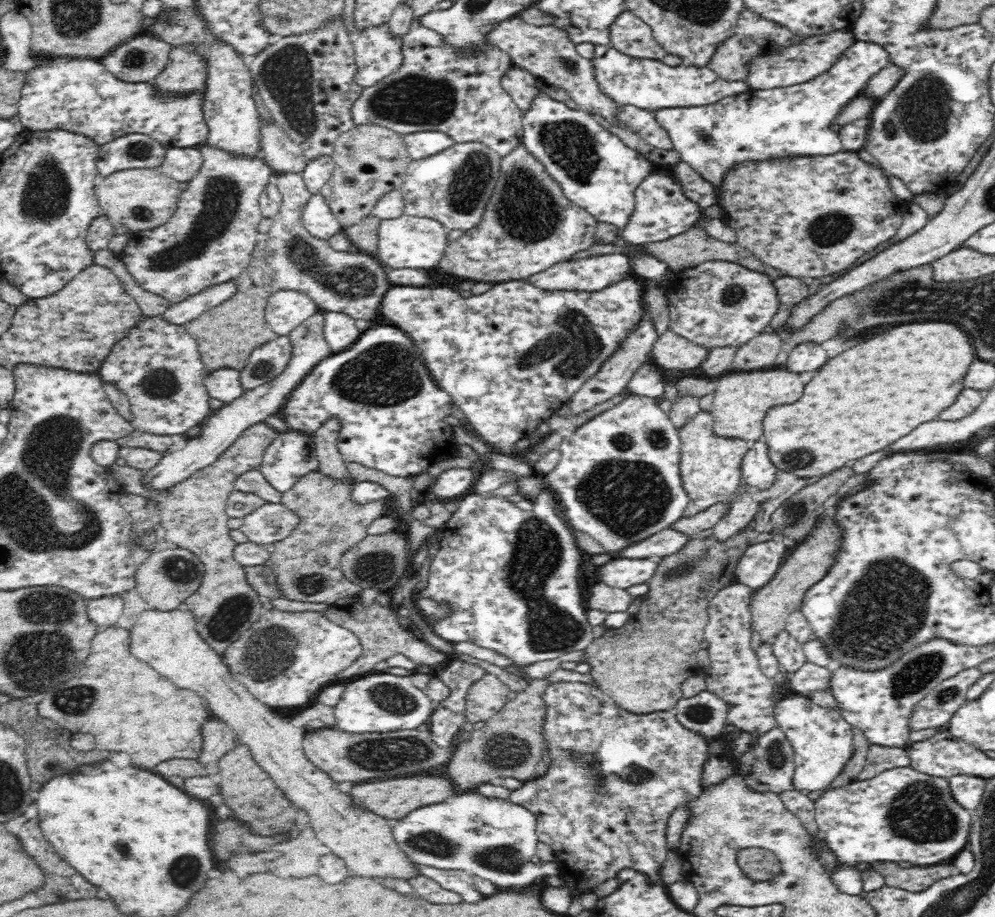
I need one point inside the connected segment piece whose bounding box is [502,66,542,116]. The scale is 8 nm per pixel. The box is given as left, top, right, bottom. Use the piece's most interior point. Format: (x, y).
(522, 86)

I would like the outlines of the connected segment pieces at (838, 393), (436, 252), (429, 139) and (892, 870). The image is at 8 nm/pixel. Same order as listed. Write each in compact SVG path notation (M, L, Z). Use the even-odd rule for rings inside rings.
M924 322L890 328L828 360L804 386L804 396L798 402L770 408L764 417L762 437L768 447L768 456L776 470L793 472L799 478L813 481L842 468L850 460L878 452L946 410L962 392L962 380L974 360L976 354L972 344L958 326Z
M404 213L395 219L381 220L378 227L378 246L375 254L384 268L424 269L438 268L450 242L449 229L432 218L410 216Z
M438 131L405 134L402 139L404 139L404 144L413 161L438 154L454 146L455 143L455 140L451 136Z
M876 860L876 862L856 862L852 867L856 871L878 871L884 877L885 885L901 888L910 892L920 892L928 888L934 881L952 876L954 860L944 860L932 866L900 867L897 862Z

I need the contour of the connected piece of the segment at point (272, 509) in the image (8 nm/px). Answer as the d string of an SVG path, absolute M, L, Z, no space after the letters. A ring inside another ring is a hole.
M266 503L243 518L241 531L250 542L271 545L284 540L298 526L298 518L282 503Z

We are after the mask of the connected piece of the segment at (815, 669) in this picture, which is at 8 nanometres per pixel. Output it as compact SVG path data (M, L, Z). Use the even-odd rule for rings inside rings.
M806 661L796 672L787 672L784 677L792 691L806 695L816 690L828 689L829 670L830 667L821 667Z

